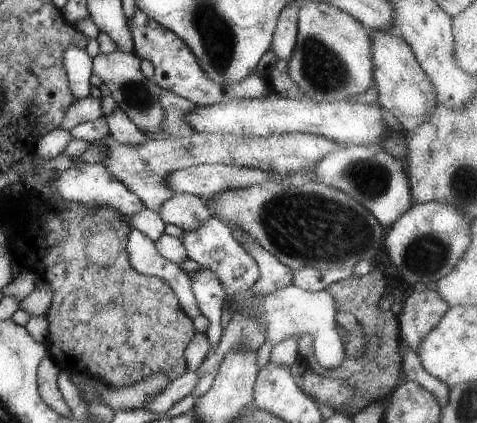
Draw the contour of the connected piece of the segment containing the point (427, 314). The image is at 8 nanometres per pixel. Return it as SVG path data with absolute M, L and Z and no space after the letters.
M424 289L408 294L398 315L399 340L412 352L417 352L422 338L438 324L440 317L449 309L436 290Z

